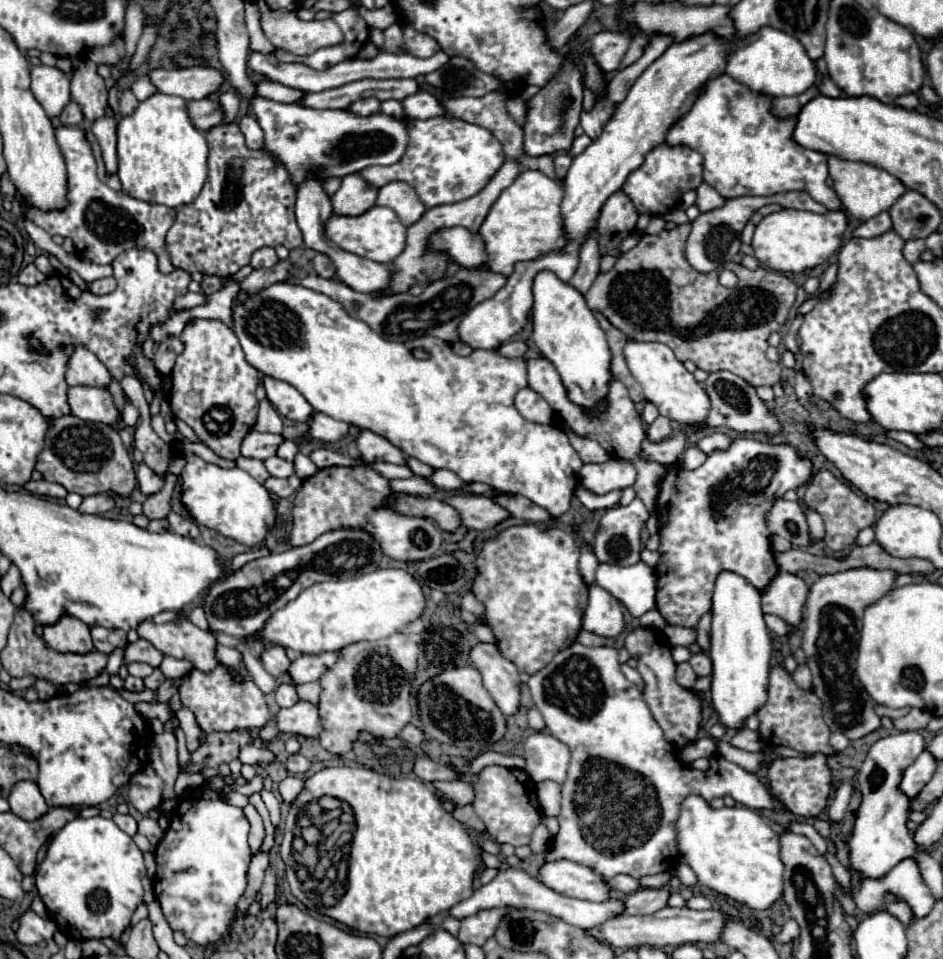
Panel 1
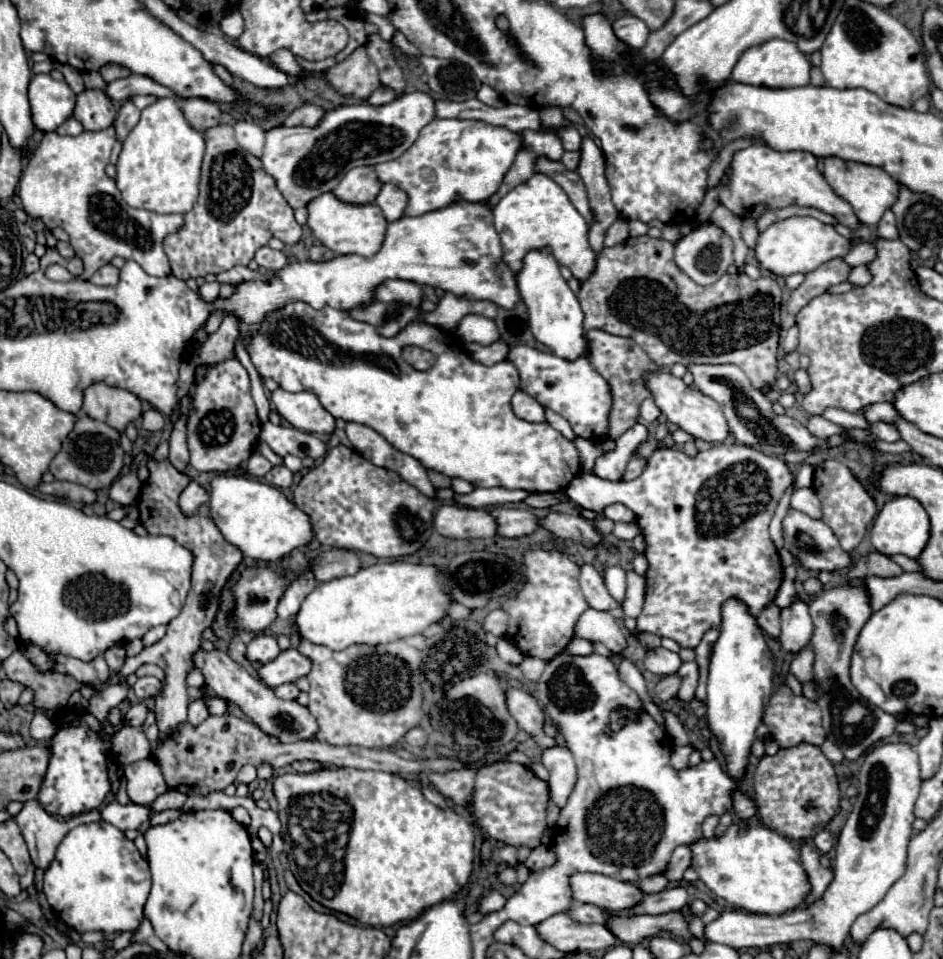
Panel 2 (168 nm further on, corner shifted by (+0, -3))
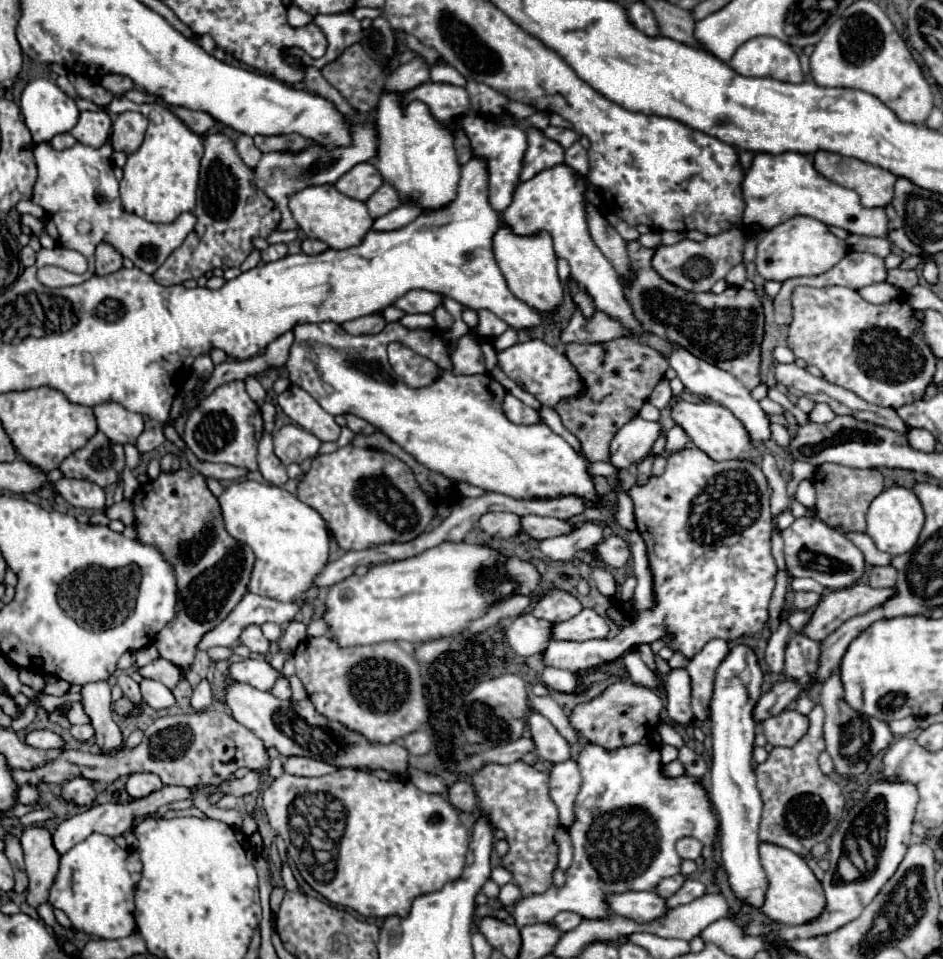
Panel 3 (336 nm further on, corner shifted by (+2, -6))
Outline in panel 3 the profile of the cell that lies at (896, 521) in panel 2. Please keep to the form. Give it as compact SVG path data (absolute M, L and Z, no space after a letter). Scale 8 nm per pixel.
M902 486L886 488L878 498L874 498L866 518L868 518L866 534L874 540L878 550L888 552L892 556L910 552L916 546L920 530L924 526L924 512L922 512L922 506L920 506L918 498L914 496L912 490L902 488Z

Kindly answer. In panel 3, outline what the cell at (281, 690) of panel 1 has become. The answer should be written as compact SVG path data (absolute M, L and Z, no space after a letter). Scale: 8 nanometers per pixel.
M284 676L276 680L276 684L274 684L274 688L272 688L270 692L272 692L276 698L280 698L280 700L290 700L290 696L292 696L290 682L288 682Z

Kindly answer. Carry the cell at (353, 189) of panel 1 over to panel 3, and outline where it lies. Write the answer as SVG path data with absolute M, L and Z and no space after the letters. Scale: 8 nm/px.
M356 164L334 186L344 196L350 196L354 200L368 200L382 184L384 184L384 178L372 164Z

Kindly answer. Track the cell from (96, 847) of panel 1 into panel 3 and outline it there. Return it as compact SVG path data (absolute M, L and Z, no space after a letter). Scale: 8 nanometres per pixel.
M94 832L60 856L60 870L50 888L48 902L62 910L78 932L106 940L124 938L136 930L134 892L140 878L142 862L138 852L120 848L112 836Z

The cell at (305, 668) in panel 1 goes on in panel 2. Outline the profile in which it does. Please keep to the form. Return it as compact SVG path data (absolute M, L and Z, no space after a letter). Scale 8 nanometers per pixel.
M286 649L280 653L280 657L276 657L276 661L260 665L258 677L264 685L274 689L282 683L294 683L298 677L306 675L310 667L310 659L300 655L298 649Z

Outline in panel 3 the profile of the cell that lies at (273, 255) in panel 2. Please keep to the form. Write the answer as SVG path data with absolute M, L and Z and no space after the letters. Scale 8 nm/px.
M272 244L266 250L262 250L260 254L262 254L262 262L266 262L266 264L280 260L280 258L286 256L286 244Z

